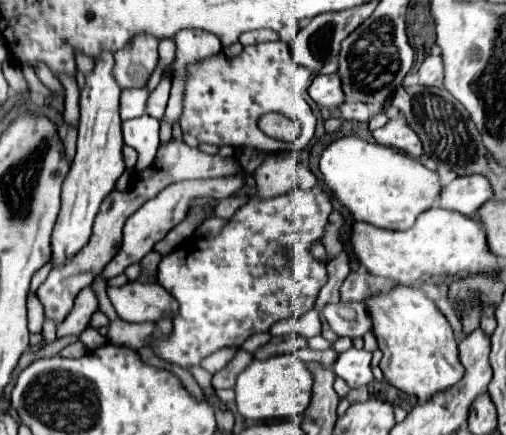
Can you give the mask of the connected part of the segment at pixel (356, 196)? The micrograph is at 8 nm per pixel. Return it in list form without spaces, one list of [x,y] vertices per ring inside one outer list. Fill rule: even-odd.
[[[343,136],[331,142],[319,160],[319,170],[327,188],[337,194],[353,220],[369,222],[377,228],[405,230],[411,228],[417,216],[431,210],[441,194],[439,174],[425,168],[417,158],[411,158],[395,148],[367,142],[357,136]]]

